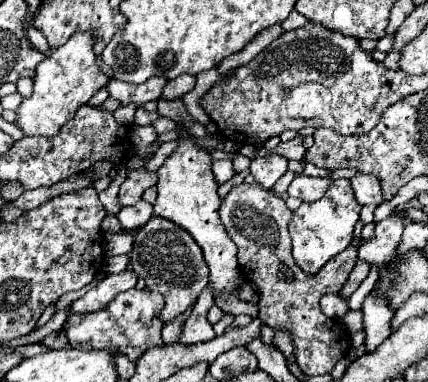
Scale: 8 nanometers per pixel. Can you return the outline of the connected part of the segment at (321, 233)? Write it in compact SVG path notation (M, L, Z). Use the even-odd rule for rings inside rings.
M335 180L329 184L321 200L311 202L311 204L301 204L293 212L293 218L289 224L295 264L303 272L309 272L311 276L319 272L319 268L323 268L323 264L327 264L329 258L343 252L351 244L353 228L359 220L359 212L361 212L361 206L355 200L349 180Z

